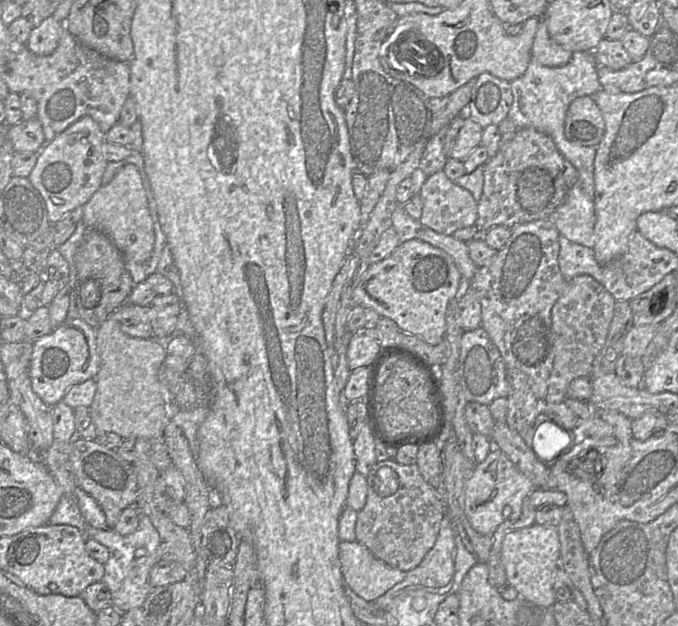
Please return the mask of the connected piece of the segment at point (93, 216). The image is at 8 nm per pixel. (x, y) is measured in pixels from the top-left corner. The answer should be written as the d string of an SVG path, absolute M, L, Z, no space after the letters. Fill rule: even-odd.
M123 166L106 185L102 185L83 206L83 221L87 228L104 233L118 248L124 259L138 263L148 260L155 243L153 220L139 168Z

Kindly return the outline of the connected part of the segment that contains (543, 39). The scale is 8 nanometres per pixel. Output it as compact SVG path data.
M538 18L540 21L531 48L531 59L548 67L567 64L573 52L556 43L549 35L545 19Z

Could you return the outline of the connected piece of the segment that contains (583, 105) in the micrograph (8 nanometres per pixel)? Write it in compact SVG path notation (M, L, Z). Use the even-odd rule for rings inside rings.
M581 96L568 106L564 134L572 143L598 146L605 133L605 122L593 96Z

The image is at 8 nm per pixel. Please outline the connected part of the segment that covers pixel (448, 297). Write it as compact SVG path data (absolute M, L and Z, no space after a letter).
M411 239L400 243L383 260L370 265L353 290L352 298L356 305L372 308L381 317L393 320L401 331L417 335L430 345L437 345L446 336L448 305L462 289L463 278L449 254L419 239Z

